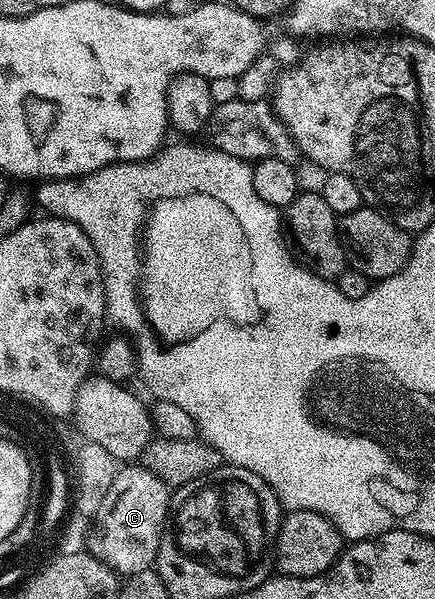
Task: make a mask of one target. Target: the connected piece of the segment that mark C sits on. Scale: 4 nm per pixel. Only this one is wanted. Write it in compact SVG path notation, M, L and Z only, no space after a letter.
M124 465L113 480L113 488L101 500L101 508L93 515L95 527L91 530L89 553L119 576L152 569L167 525L171 496L169 487L146 466Z

